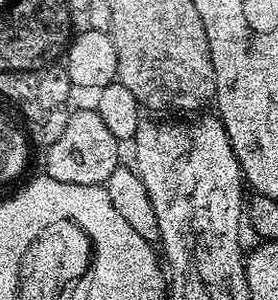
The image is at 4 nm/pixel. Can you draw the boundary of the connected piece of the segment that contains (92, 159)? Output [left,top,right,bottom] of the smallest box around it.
[43,109,121,185]

